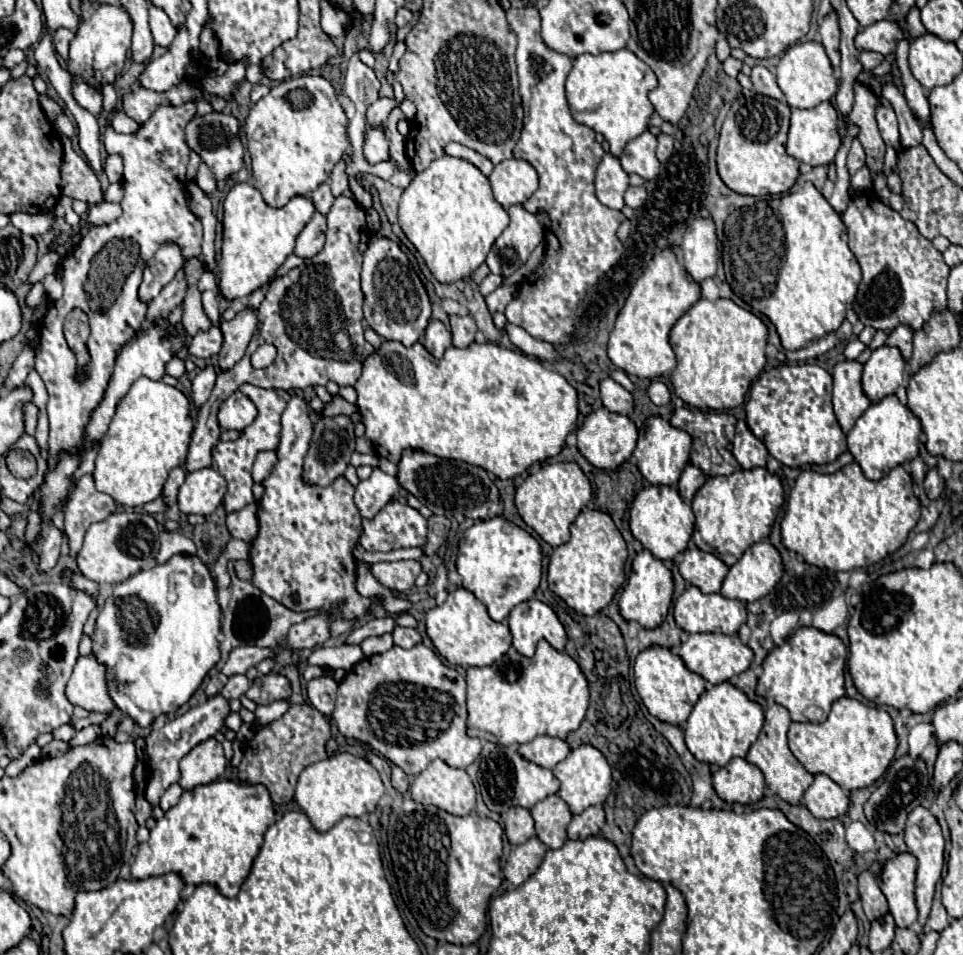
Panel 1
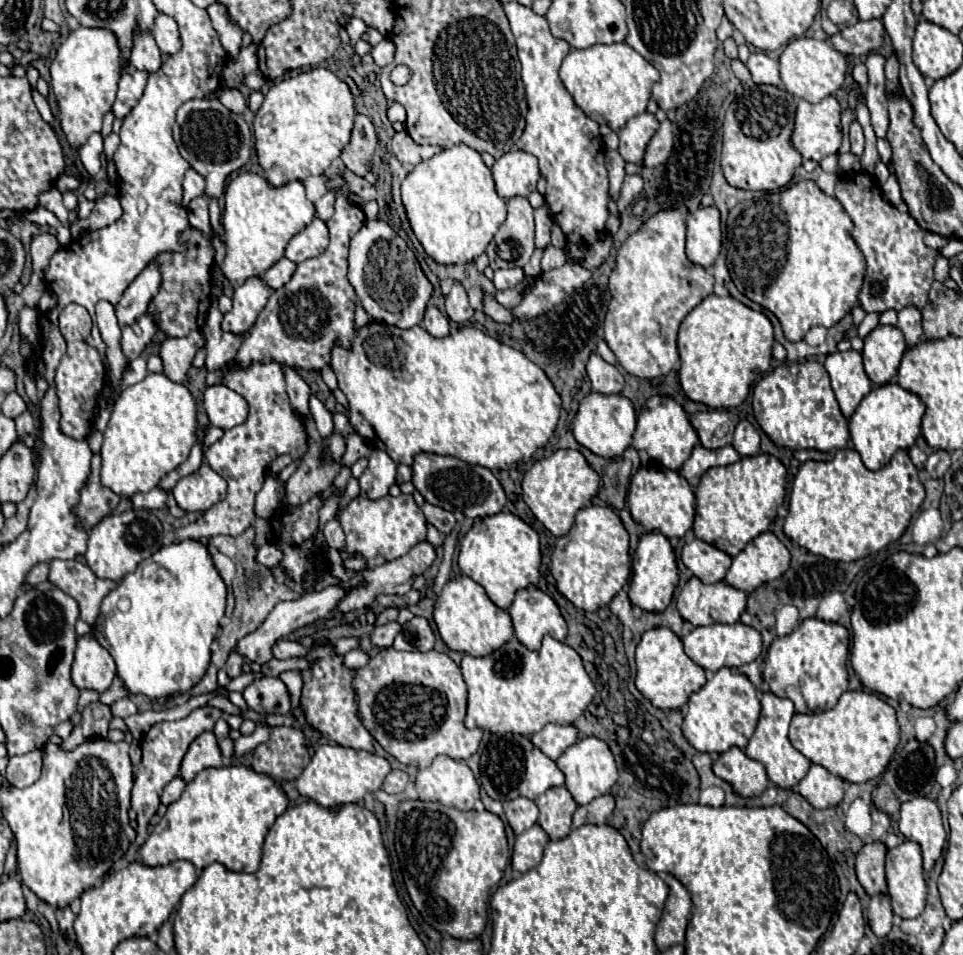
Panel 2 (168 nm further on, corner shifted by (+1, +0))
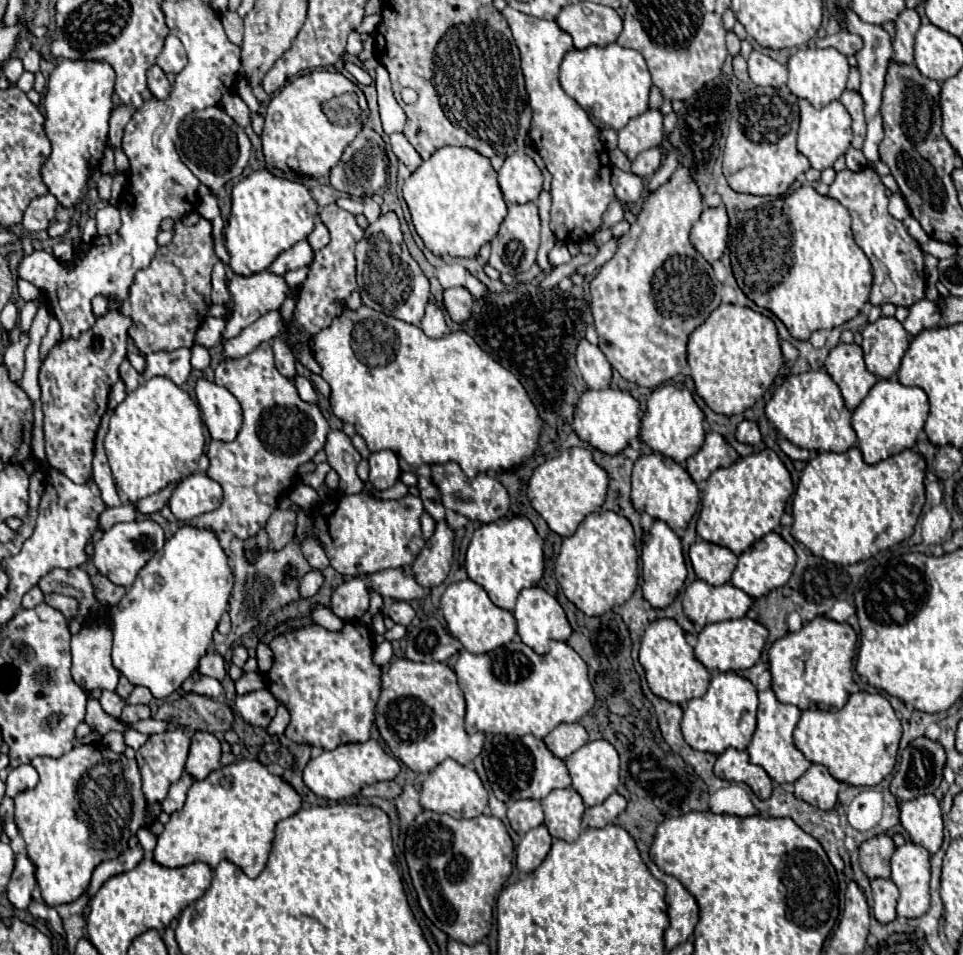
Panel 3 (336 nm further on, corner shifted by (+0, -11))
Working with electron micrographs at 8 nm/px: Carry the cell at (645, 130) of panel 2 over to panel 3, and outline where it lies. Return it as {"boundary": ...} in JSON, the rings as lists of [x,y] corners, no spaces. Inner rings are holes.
{"boundary":[[[648,109],[646,113],[630,119],[630,123],[618,131],[618,149],[634,161],[638,153],[656,147],[662,141],[662,113]]]}

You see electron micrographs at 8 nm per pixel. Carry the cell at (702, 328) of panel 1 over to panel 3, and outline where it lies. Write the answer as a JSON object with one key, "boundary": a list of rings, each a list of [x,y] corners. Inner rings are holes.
{"boundary":[[[722,303],[690,333],[688,367],[696,395],[718,415],[740,415],[774,383],[782,365],[778,331],[772,319],[742,305]]]}

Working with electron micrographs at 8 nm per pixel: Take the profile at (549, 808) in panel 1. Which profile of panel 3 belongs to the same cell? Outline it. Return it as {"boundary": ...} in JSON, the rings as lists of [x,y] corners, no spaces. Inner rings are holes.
{"boundary":[[[566,787],[552,791],[540,803],[548,833],[554,839],[564,839],[568,843],[576,841],[582,831],[582,797],[572,787]]]}

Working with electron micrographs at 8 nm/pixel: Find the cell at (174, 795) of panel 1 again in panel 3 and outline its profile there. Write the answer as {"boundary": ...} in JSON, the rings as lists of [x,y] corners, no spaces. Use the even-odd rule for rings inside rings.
{"boundary":[[[182,775],[182,779],[178,783],[174,783],[174,787],[170,787],[168,797],[162,801],[162,811],[164,813],[174,813],[174,811],[182,811],[184,801],[186,801],[186,793],[190,789],[190,785],[194,783],[194,779],[190,775]]]}

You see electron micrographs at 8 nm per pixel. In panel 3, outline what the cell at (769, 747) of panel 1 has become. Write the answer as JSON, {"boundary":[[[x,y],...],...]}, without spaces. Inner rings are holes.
{"boundary":[[[770,689],[758,693],[758,699],[760,699],[758,727],[754,731],[752,743],[748,745],[750,761],[754,765],[760,765],[770,775],[770,779],[776,781],[776,783],[794,783],[810,767],[806,757],[792,743],[792,731],[794,731],[794,727],[796,727],[796,723],[800,719],[800,709],[794,707],[794,705],[780,703]]]}

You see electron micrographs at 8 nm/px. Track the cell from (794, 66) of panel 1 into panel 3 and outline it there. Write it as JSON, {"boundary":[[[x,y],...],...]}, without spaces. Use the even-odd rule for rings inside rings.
{"boundary":[[[802,47],[788,59],[788,89],[800,97],[806,99],[814,109],[822,109],[828,103],[840,99],[840,95],[846,91],[850,65],[846,57],[834,49],[818,49],[818,47]]]}

